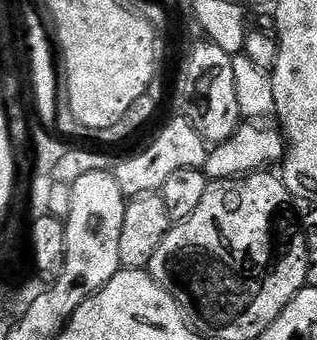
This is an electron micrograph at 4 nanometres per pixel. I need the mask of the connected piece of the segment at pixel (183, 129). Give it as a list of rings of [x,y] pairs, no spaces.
[[[174,117],[174,120],[147,145],[146,151],[126,159],[118,168],[113,168],[116,185],[126,194],[127,200],[137,199],[139,195],[161,192],[164,181],[180,169],[202,169],[206,166],[208,144],[202,134],[187,119]]]

